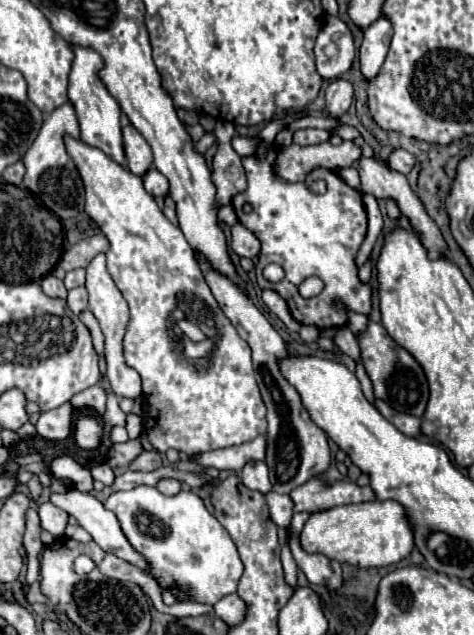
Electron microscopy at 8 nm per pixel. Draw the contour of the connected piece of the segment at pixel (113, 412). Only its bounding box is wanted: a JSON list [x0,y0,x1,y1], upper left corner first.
[101,392,125,426]

